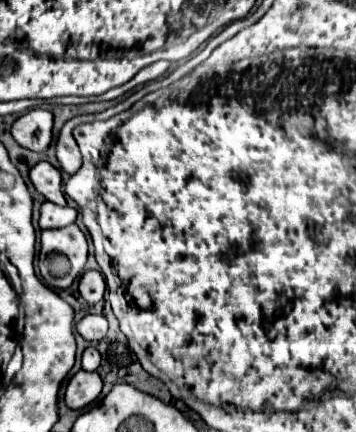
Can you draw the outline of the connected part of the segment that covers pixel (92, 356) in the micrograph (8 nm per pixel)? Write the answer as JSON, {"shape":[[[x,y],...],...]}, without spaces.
{"shape":[[[88,346],[82,352],[82,370],[96,370],[100,366],[100,354],[94,346]]]}

